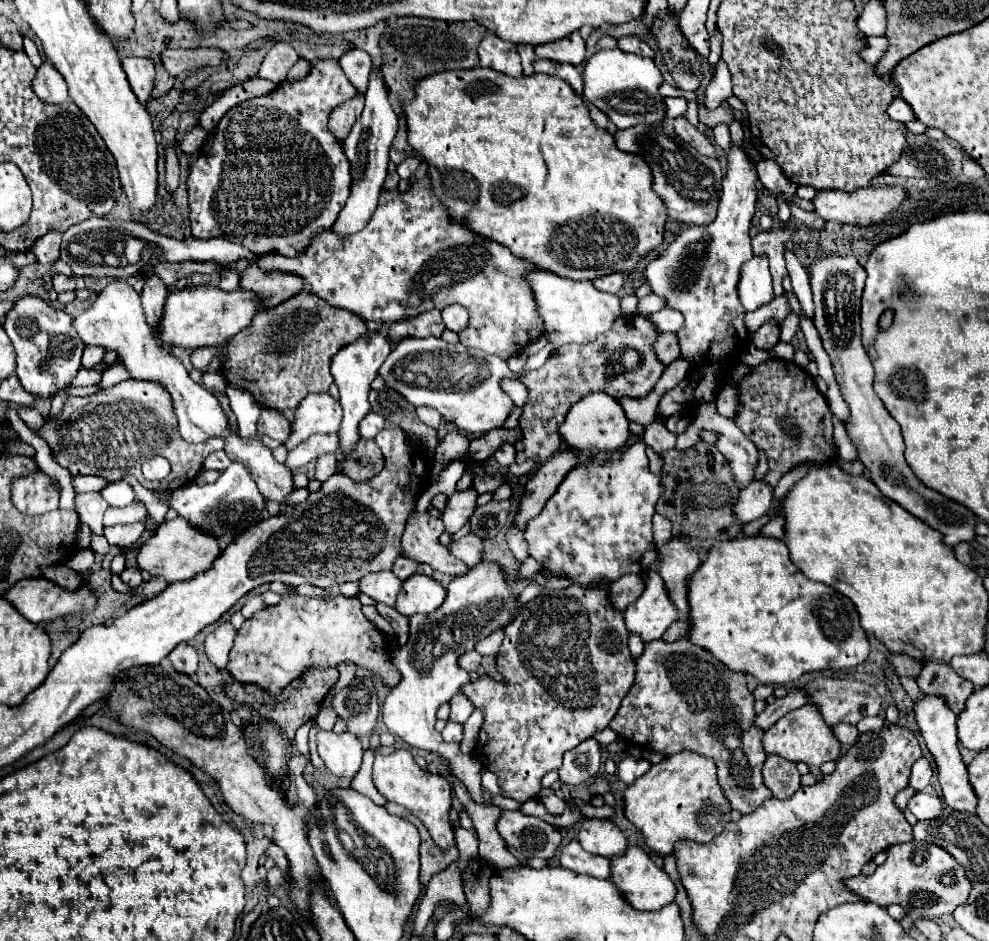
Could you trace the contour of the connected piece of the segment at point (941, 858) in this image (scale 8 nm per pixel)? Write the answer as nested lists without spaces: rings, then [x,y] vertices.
[[[900,843],[888,849],[888,859],[880,865],[872,875],[858,875],[856,879],[848,879],[846,885],[866,901],[872,901],[880,907],[888,907],[892,903],[904,907],[912,919],[930,919],[950,915],[958,905],[968,899],[972,889],[970,879],[966,877],[964,867],[956,863],[956,859],[942,847],[934,843]]]

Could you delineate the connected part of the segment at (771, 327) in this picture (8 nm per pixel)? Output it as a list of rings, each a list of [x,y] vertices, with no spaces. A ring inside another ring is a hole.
[[[774,321],[764,323],[756,333],[752,333],[752,343],[754,343],[758,349],[770,351],[778,341],[780,341],[780,327],[778,327]]]

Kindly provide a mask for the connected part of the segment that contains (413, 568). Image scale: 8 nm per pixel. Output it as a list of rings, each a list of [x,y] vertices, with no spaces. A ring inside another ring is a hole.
[[[400,555],[396,559],[396,563],[392,565],[392,573],[396,573],[398,579],[402,579],[402,581],[406,581],[408,577],[412,577],[416,571],[418,571],[418,563],[412,561],[412,559],[408,559],[408,557],[404,557],[404,555]]]

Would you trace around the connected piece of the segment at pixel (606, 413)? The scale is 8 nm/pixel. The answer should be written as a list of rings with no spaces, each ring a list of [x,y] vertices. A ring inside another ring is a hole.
[[[592,393],[574,403],[566,415],[566,421],[560,425],[560,435],[564,437],[568,447],[586,453],[586,457],[596,451],[616,451],[624,447],[628,433],[628,417],[622,405],[606,393]]]

